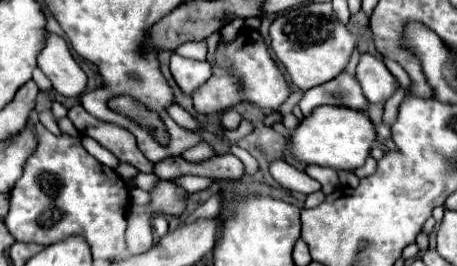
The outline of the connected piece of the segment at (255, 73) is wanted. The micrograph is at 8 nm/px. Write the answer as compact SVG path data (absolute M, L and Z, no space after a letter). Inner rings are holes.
M242 27L238 37L230 45L218 45L216 49L216 67L212 77L192 95L194 99L194 109L200 115L210 115L210 113L222 113L228 107L240 103L240 101L252 101L262 109L272 109L278 111L278 107L286 101L290 95L290 87L272 61L268 47L260 33L250 27ZM238 81L244 81L244 91L238 89Z

